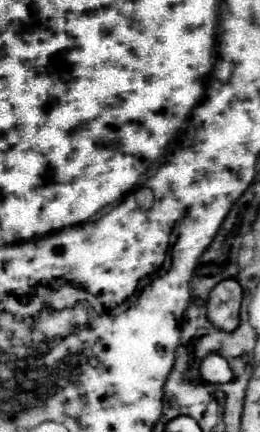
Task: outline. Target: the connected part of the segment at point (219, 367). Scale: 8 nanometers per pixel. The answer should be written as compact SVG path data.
M209 354L207 358L203 358L203 362L199 366L199 376L207 384L213 384L213 382L223 384L223 382L229 382L233 378L227 360L219 354Z

